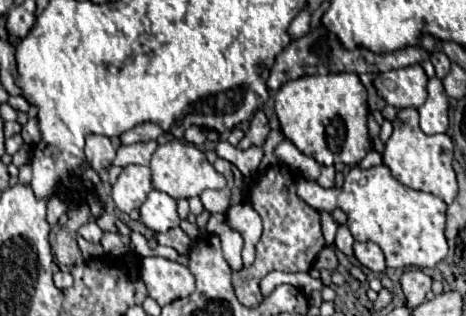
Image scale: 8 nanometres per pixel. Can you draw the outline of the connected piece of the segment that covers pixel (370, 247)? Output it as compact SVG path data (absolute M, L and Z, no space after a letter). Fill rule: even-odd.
M355 242L353 244L353 254L361 262L361 266L369 268L371 272L379 274L385 270L385 258L381 254L381 248L373 242Z

